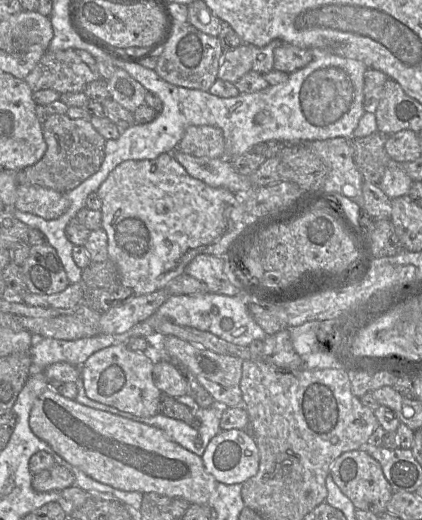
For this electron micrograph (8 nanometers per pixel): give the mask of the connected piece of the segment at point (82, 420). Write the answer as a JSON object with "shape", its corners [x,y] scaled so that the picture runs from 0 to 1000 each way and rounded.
{"shape":[[[109,748],[83,771],[69,817],[76,831],[109,850],[140,877],[225,925],[265,938],[301,944],[372,948],[431,958],[450,969],[491,969],[514,923],[495,912],[479,881],[412,850],[386,827],[256,792],[204,783]]]}

